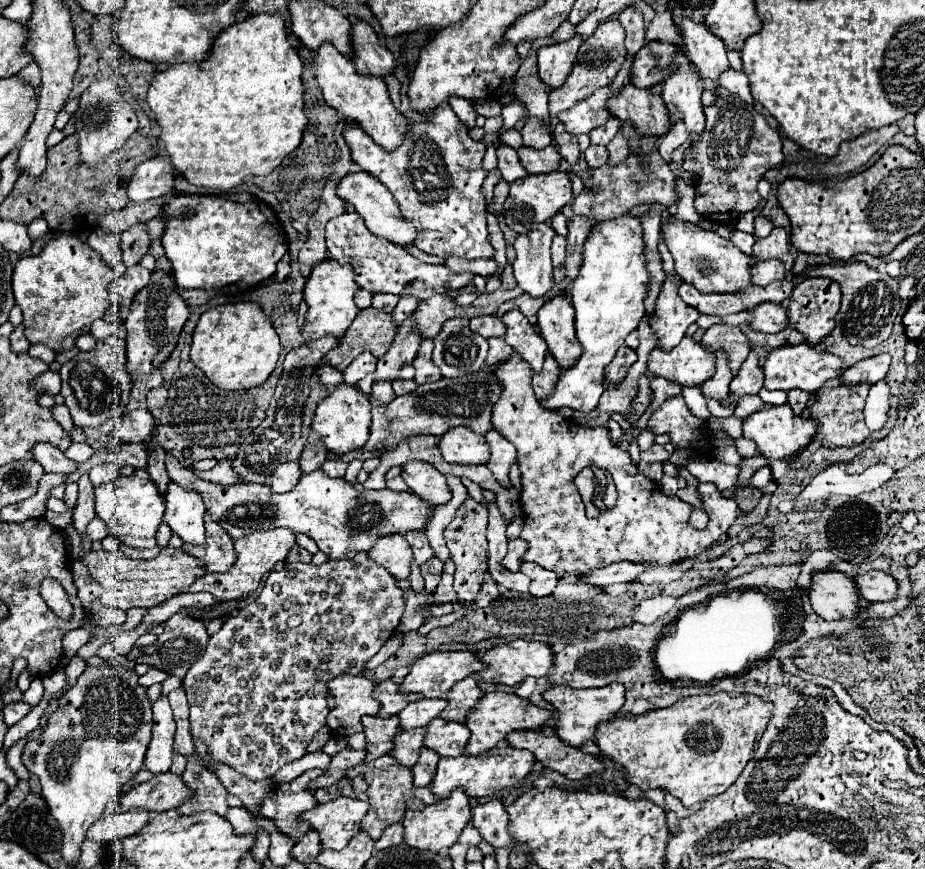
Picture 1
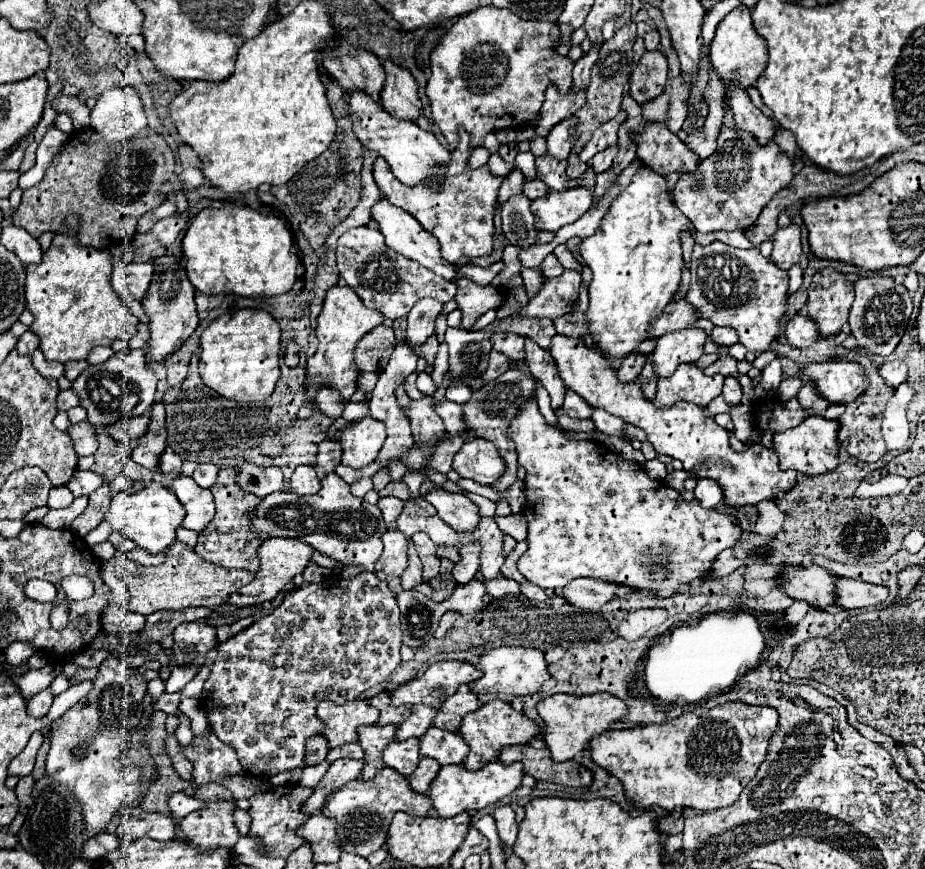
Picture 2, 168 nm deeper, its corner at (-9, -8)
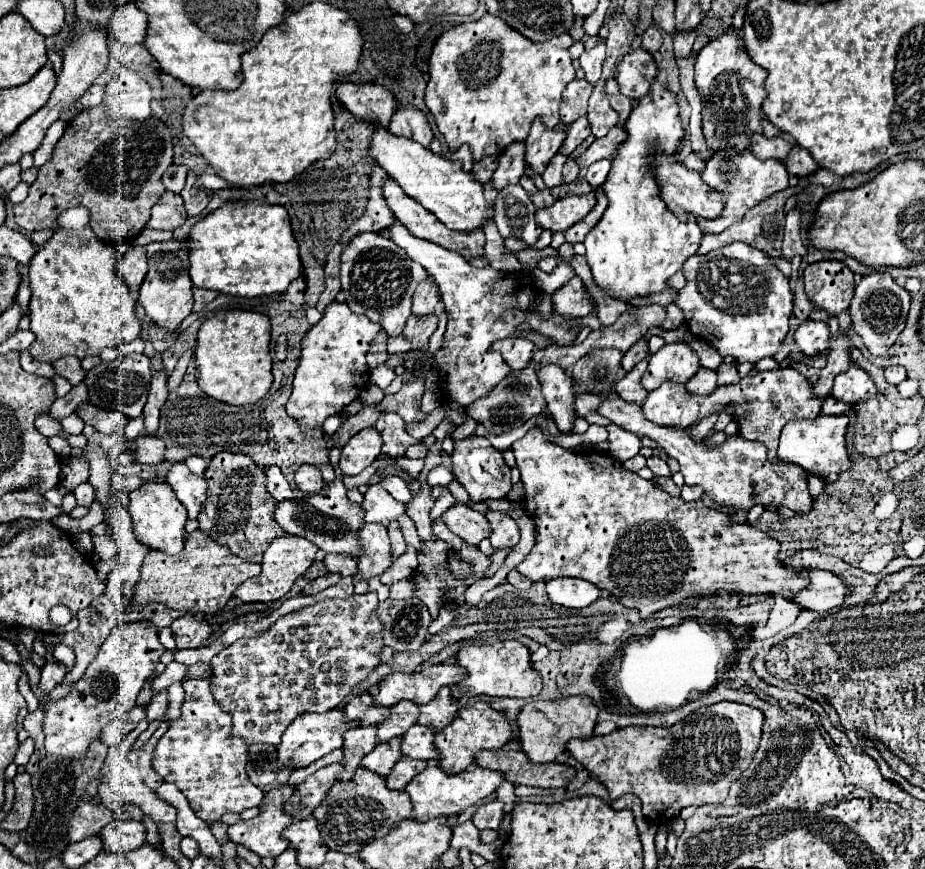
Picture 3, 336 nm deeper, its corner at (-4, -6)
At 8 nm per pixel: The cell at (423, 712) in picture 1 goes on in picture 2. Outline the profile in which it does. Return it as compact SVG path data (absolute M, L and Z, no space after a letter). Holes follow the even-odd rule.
M419 704L419 706L413 706L411 708L411 716L397 726L397 734L395 738L397 740L407 740L407 738L421 738L429 726L433 724L433 718L437 716L437 710L431 708L431 706L425 706L425 704Z

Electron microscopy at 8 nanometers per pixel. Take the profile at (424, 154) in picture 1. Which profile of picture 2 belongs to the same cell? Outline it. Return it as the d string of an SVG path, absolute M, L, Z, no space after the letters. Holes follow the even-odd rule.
M461 130L459 146L451 152L453 158L447 168L449 172L445 174L445 180L441 180L445 184L441 184L439 188L431 188L431 186L409 188L401 184L393 176L389 164L383 158L377 158L373 168L375 182L385 194L385 198L389 198L391 204L409 212L427 232L431 232L441 244L443 258L453 264L461 256L489 256L493 252L493 206L497 202L497 192L503 178L493 176L487 166L469 170L467 158L471 150L473 148L469 146L469 134Z

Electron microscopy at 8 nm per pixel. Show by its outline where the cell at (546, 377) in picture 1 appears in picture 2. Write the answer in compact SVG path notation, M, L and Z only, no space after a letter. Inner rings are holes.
M567 390L563 406L555 414L557 416L567 414L567 416L573 416L573 418L591 418L591 406L581 396L577 396L571 390Z

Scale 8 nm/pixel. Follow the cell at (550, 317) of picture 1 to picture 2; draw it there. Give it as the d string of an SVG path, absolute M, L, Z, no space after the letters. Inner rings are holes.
M555 336L551 346L551 356L555 358L561 380L567 388L577 392L583 400L587 400L593 408L603 408L613 416L623 418L627 424L633 424L645 430L647 440L655 446L657 454L671 456L681 460L685 470L699 478L711 478L723 488L723 502L727 506L755 506L761 500L773 500L781 492L789 492L797 484L795 470L781 470L779 458L773 448L763 444L751 444L743 454L735 452L729 446L727 430L721 428L713 418L705 416L703 408L679 402L671 408L655 408L651 400L645 400L641 394L641 386L637 382L619 382L615 368L611 368L609 360L597 350L583 344L581 338ZM747 486L747 490L743 490Z

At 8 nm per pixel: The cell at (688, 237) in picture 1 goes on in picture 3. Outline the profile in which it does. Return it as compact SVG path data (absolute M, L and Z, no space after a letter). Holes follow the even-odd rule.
M732 242L708 254L694 254L684 264L686 286L678 292L676 306L682 308L686 324L692 334L710 342L718 348L722 358L734 358L736 362L752 362L756 364L764 356L774 356L778 346L788 334L788 318L792 314L792 292L788 286L788 278L772 266L768 256L744 242Z

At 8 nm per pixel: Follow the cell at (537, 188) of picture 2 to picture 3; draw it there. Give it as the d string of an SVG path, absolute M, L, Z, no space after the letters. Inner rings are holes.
M548 188L538 190L536 194L532 194L532 196L530 196L530 200L534 202L534 206L536 206L536 208L544 208L544 206L548 206L548 204L552 204L552 202L554 202L554 198L552 198L552 194L550 194L550 190L548 190Z

